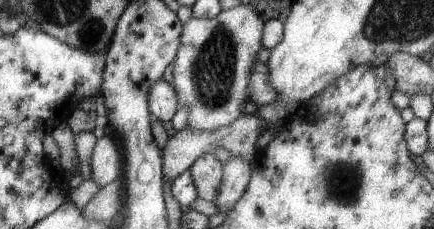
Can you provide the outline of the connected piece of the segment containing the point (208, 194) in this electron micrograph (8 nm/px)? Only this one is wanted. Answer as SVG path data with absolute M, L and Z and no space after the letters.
M207 153L197 158L188 170L191 173L198 197L209 202L214 202L222 184L225 166L214 153Z

